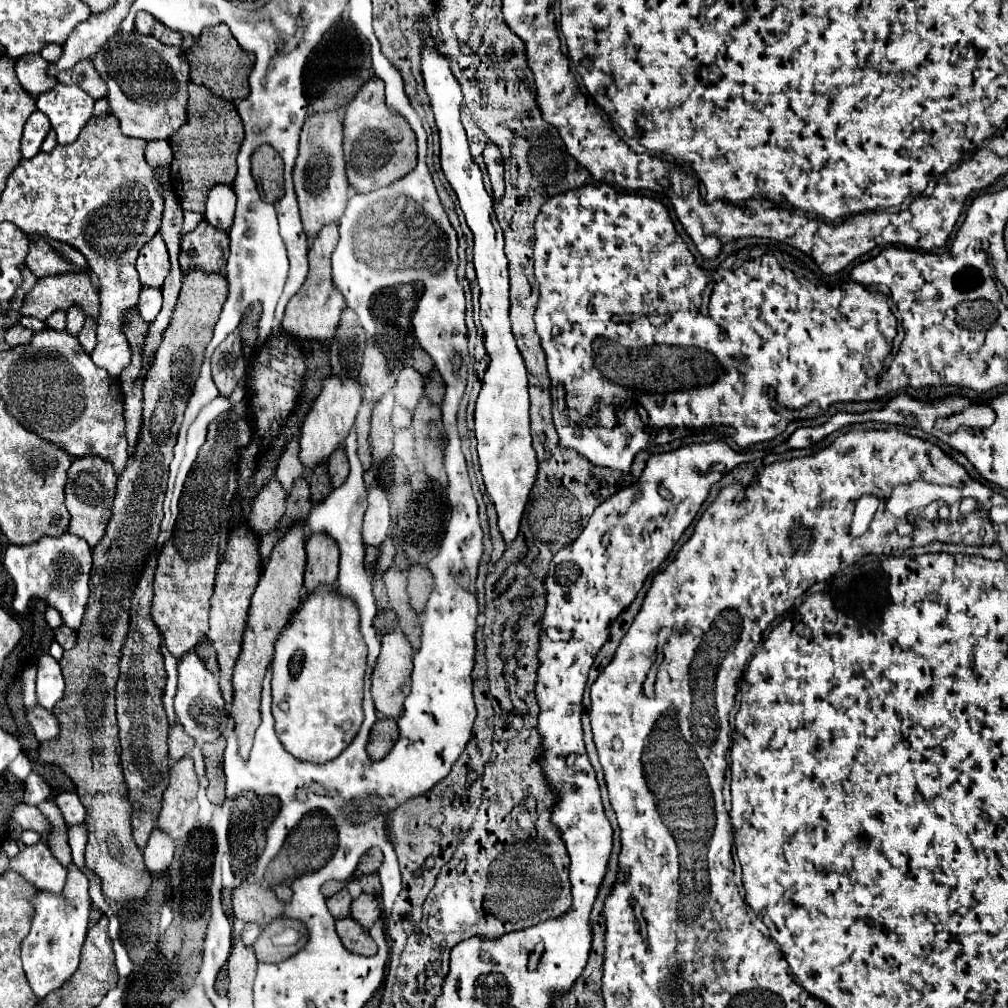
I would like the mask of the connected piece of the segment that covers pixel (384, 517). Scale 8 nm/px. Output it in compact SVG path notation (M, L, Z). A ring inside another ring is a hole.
M375 485L369 489L367 497L367 511L365 511L365 523L363 523L363 541L365 545L379 547L381 541L387 537L389 531L389 501L385 491Z

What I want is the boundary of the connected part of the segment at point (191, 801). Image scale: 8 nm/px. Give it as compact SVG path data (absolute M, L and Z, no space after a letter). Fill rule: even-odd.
M187 755L179 759L169 771L169 787L163 793L163 809L159 813L159 829L173 841L189 835L197 817L197 775L193 759Z

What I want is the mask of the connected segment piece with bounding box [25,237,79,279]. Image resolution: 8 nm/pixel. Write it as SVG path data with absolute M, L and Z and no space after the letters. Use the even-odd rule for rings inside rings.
M35 237L29 243L29 253L25 265L41 279L49 275L63 275L63 273L73 273L79 267L67 263L63 257L57 255L57 251L51 247L51 243L43 237Z

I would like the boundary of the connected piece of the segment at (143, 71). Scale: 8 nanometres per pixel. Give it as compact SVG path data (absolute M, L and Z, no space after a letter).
M129 33L123 35L123 47L107 47L107 53L97 53L93 63L107 81L109 109L119 119L121 131L127 137L169 141L185 125L191 69L179 47L167 47L155 37Z

